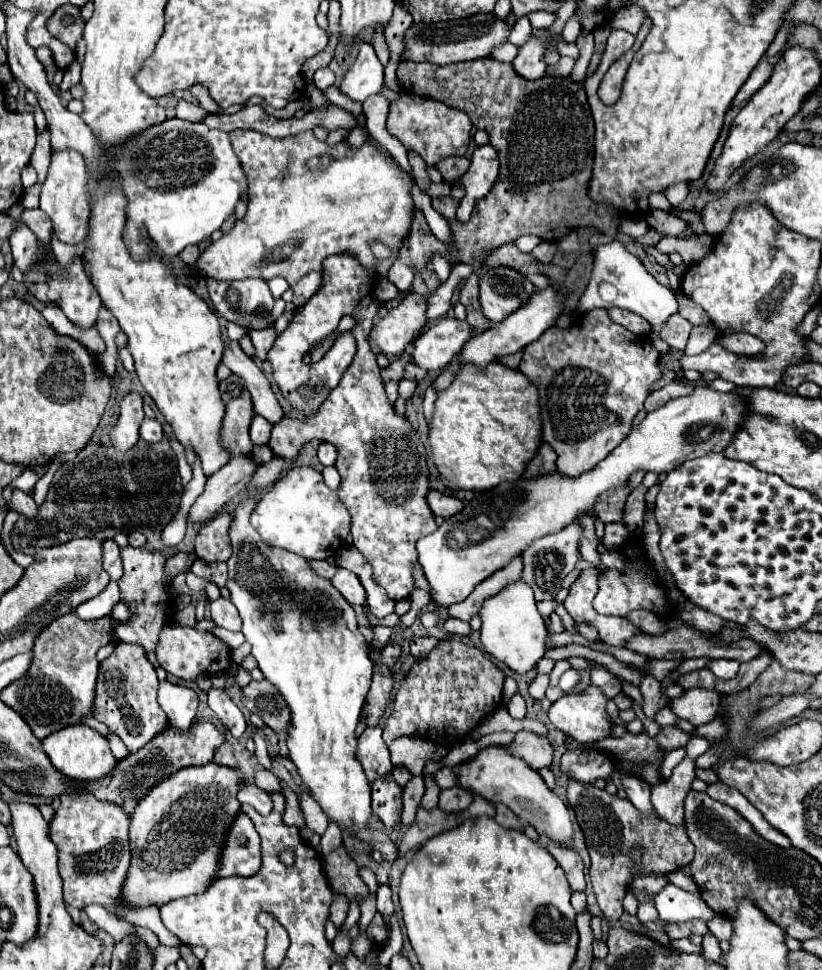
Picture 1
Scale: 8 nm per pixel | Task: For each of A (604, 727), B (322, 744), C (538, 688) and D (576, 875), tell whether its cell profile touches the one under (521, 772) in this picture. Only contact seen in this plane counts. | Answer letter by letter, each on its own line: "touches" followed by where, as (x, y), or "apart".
A: apart
B: apart
C: apart
D: touches (558, 843)

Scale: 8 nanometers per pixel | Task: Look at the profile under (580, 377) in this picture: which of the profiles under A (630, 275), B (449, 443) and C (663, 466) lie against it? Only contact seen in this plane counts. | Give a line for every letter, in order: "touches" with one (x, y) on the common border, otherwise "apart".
A: touches (593, 309)
B: touches (538, 399)
C: touches (596, 462)

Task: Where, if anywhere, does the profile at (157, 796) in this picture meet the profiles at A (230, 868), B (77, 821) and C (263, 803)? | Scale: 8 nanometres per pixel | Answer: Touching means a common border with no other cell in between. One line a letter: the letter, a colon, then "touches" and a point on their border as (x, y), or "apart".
A: touches (223, 843)
B: touches (127, 873)
C: touches (236, 794)

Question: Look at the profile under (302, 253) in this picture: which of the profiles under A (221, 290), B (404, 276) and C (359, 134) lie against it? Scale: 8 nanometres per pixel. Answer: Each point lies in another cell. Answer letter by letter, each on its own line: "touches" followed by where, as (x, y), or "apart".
A: touches (237, 279)
B: touches (390, 267)
C: touches (355, 147)

